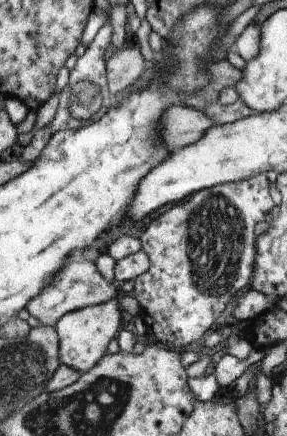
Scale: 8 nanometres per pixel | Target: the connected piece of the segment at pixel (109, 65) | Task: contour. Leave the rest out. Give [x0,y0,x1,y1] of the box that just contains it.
[105,48,147,92]

